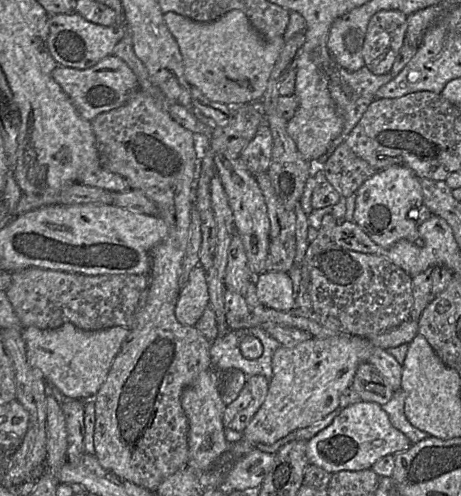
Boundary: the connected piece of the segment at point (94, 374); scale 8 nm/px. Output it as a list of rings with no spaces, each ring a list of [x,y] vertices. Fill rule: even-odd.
[[[71,323],[54,329],[23,327],[29,363],[66,398],[93,399],[104,383],[111,364],[119,353],[130,328],[115,326],[100,330],[83,330]]]

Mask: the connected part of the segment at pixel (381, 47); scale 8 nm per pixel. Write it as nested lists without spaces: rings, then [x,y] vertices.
[[[381,10],[369,20],[361,55],[365,67],[373,74],[390,72],[405,44],[408,16],[399,10]]]

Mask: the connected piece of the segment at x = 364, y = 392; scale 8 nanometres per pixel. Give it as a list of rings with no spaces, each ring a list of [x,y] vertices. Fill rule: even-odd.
[[[368,363],[357,367],[350,389],[360,396],[361,401],[380,405],[387,403],[395,392],[377,368]]]

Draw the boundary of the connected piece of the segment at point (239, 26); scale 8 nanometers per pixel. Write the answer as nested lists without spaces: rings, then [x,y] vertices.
[[[239,10],[230,11],[213,22],[198,22],[188,17],[167,12],[164,22],[175,38],[184,63],[184,75],[192,88],[197,88],[211,101],[228,106],[258,102],[267,89],[271,71],[286,41],[283,36],[270,40],[263,38],[251,25],[247,16]]]

